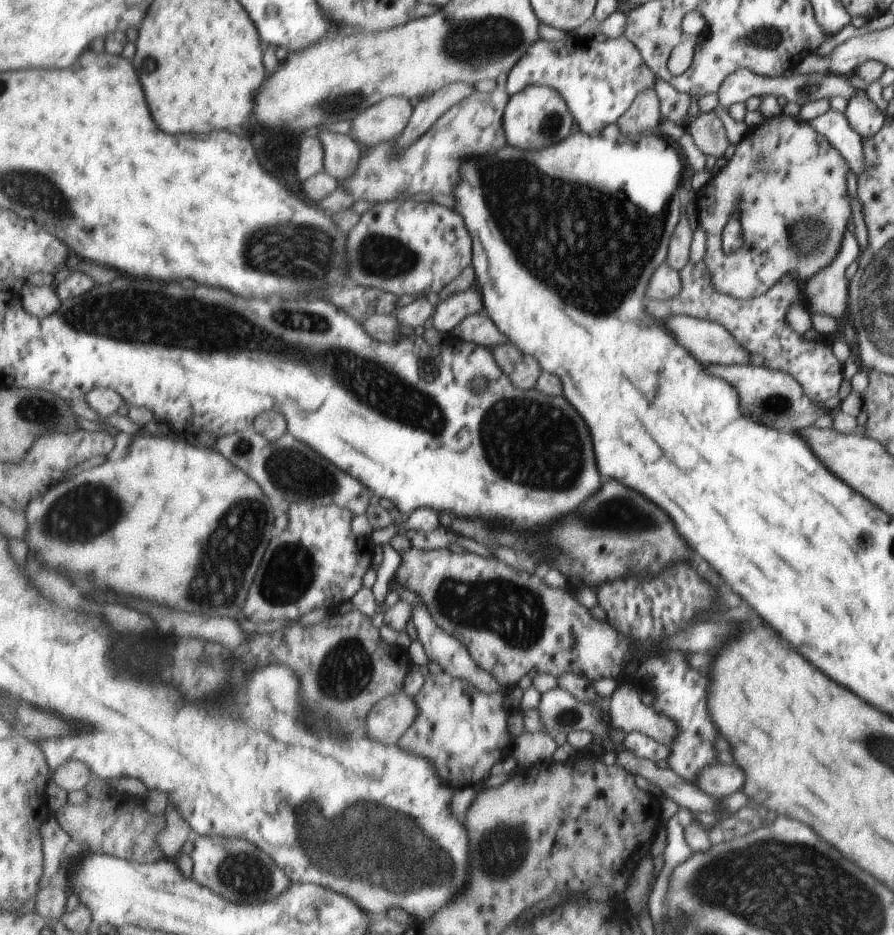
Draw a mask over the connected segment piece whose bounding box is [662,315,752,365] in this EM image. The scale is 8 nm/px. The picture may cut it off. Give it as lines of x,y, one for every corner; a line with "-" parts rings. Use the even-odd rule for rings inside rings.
688,315
668,316
662,322
666,324
666,328
670,328
670,332
674,332
674,336
678,336
678,344
682,344
682,348
690,348
690,352
694,352
698,360
706,360
706,364
750,364
752,354
746,351
721,324

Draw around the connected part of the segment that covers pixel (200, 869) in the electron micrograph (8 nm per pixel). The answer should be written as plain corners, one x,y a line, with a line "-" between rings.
199,835
191,856
195,879
232,902
265,903
285,894
292,886
292,878
280,864
248,840

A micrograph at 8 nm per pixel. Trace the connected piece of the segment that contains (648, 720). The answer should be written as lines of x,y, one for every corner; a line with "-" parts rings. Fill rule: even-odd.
632,684
617,686
607,700
607,708
610,724
623,734
641,732
669,747
678,736
677,724
652,705
646,706

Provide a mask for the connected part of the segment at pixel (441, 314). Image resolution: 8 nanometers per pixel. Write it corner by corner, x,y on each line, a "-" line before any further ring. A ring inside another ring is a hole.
471,288
450,295
438,304
434,316
434,326
445,338
469,316
486,311
484,296
480,290

